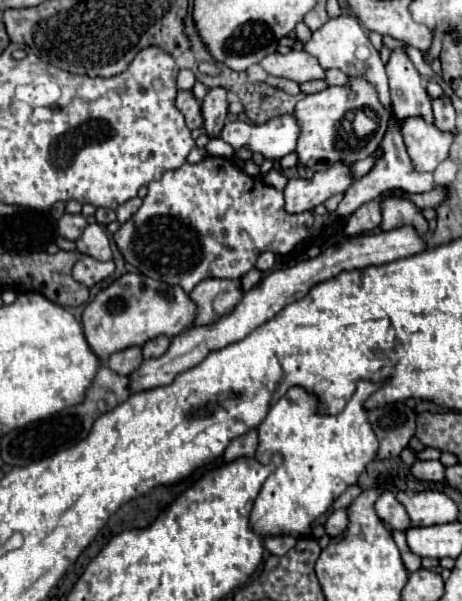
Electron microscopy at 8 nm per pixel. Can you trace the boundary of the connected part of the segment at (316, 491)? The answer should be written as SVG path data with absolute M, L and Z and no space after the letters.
M360 381L356 393L352 395L352 399L346 403L344 411L340 411L338 415L322 415L318 411L320 405L320 397L316 393L308 393L304 387L290 387L288 393L270 407L266 419L258 425L258 451L256 451L256 459L262 465L268 465L274 453L282 455L282 465L272 471L268 475L268 479L264 481L260 495L254 501L254 509L250 515L250 525L254 531L258 531L262 537L270 537L270 535L282 535L282 533L290 533L294 537L302 537L308 535L310 525L314 519L318 519L322 513L328 511L328 507L350 487L356 483L358 475L364 471L364 467L376 457L376 449L378 449L378 441L374 435L374 429L368 421L368 411L364 407L366 399L380 387L384 385L380 383L372 383L372 381Z

